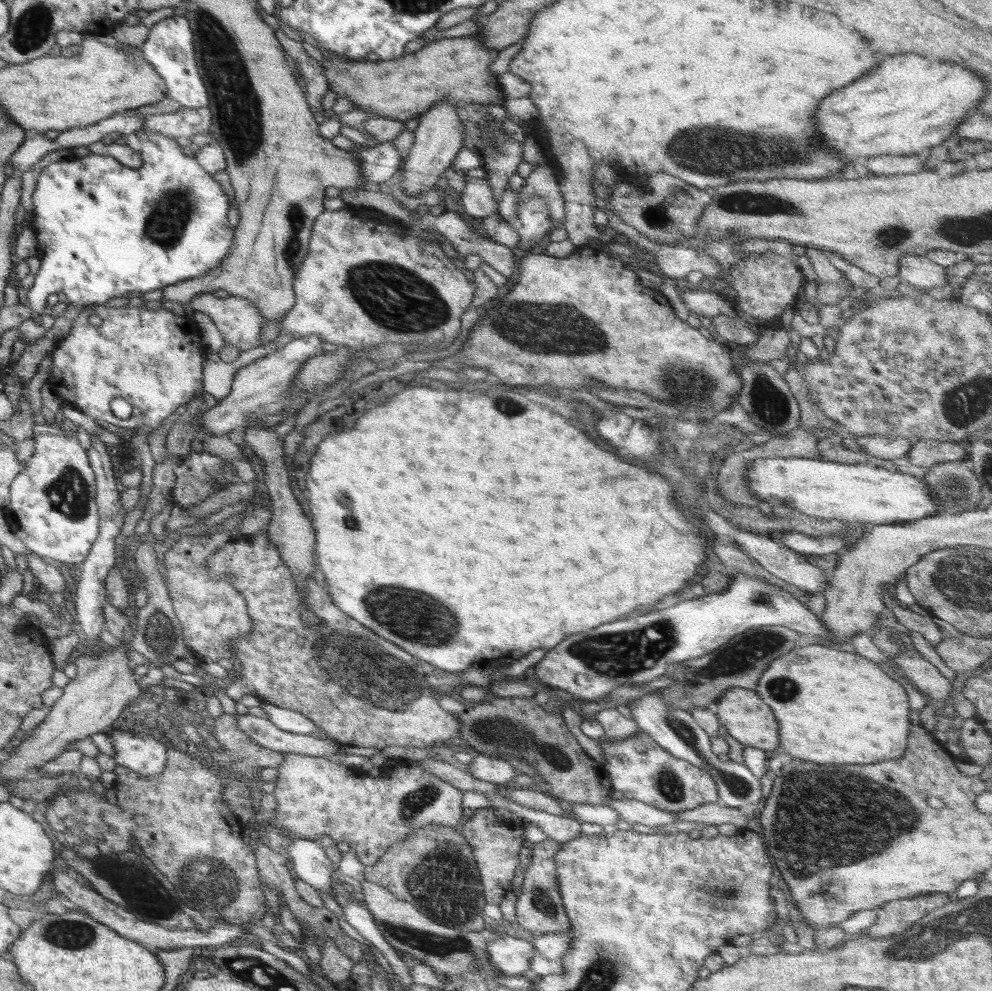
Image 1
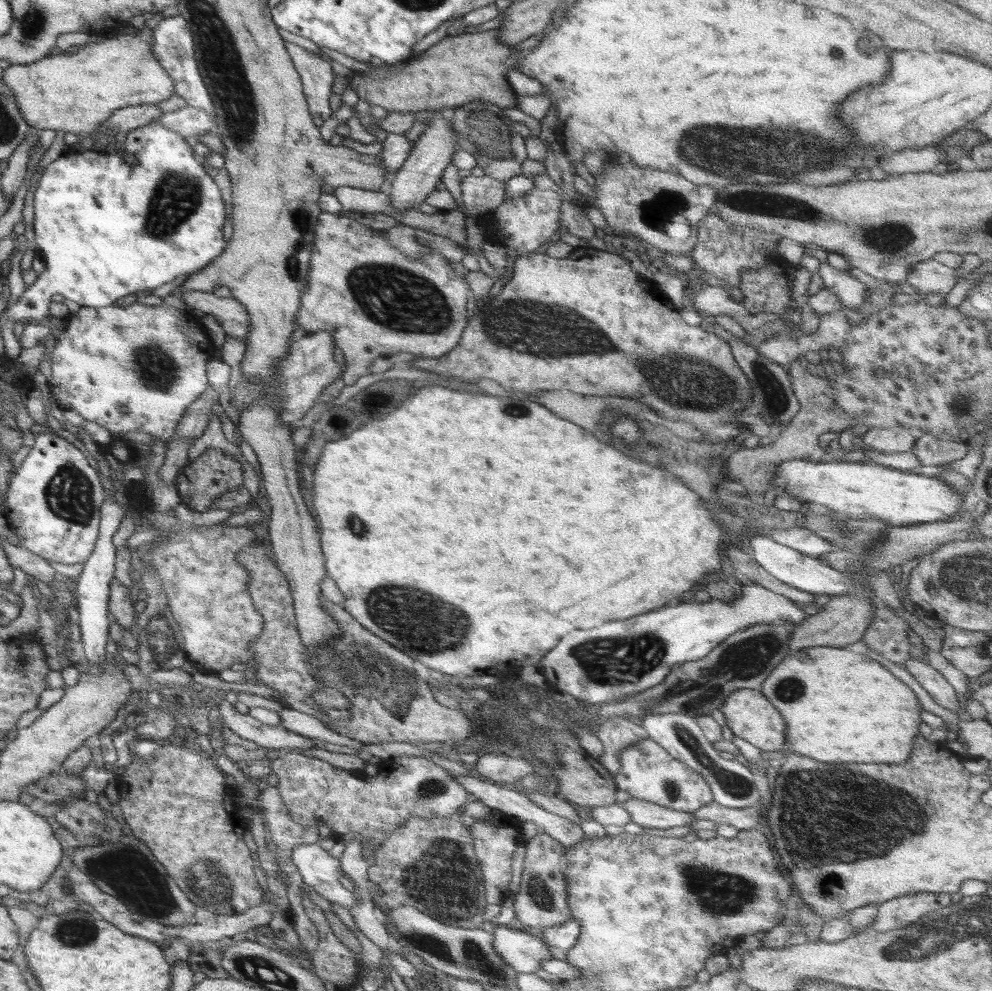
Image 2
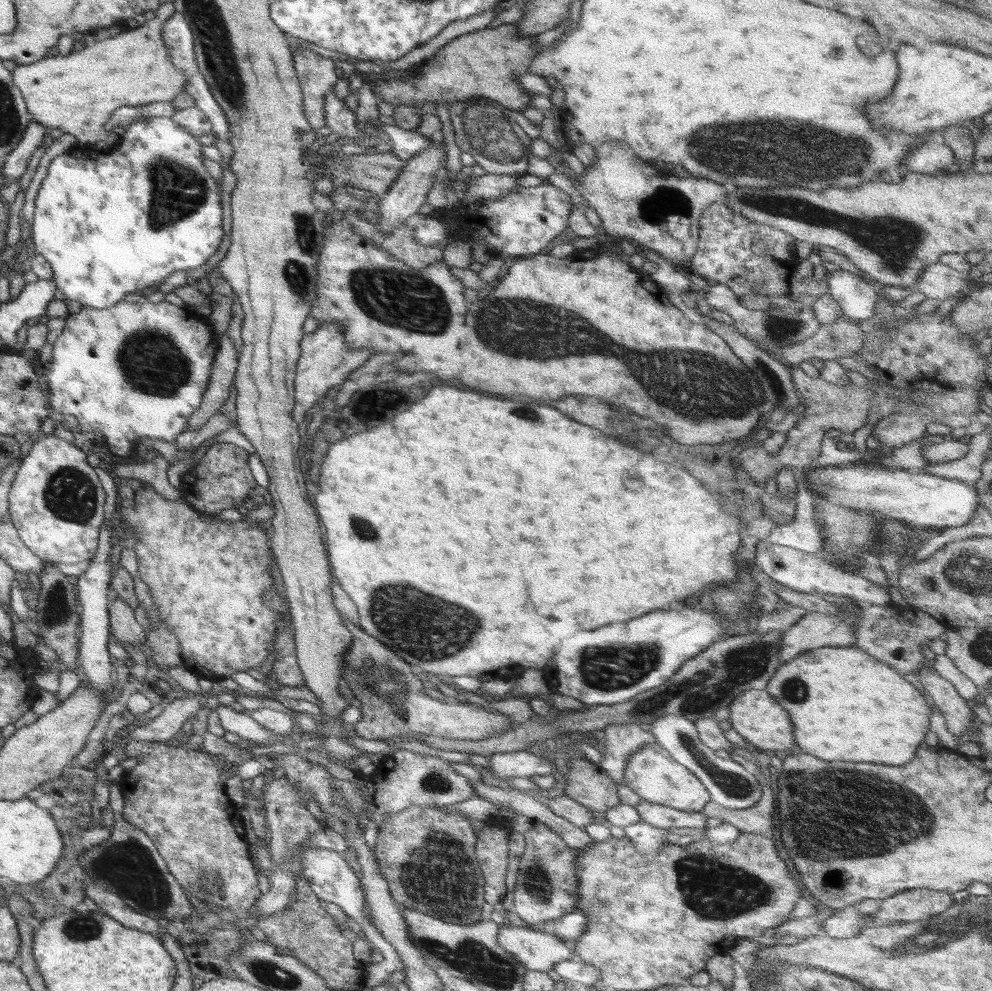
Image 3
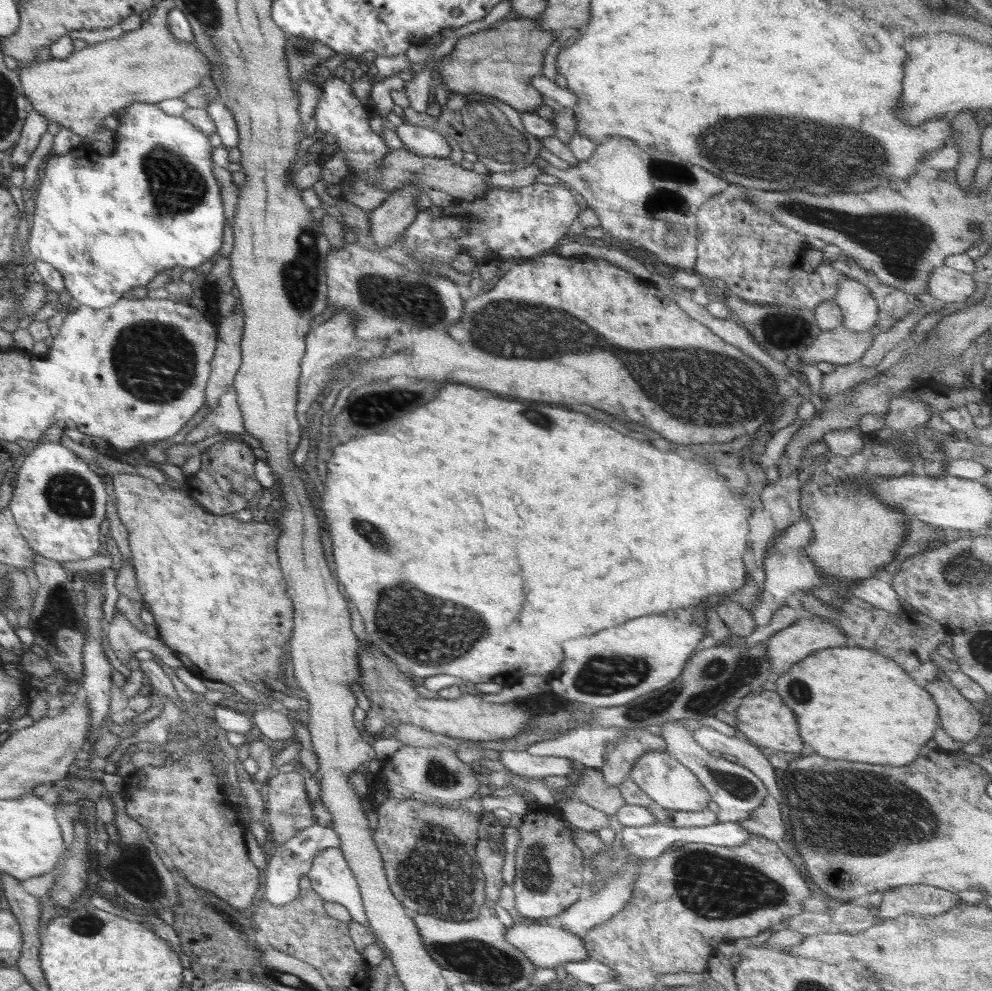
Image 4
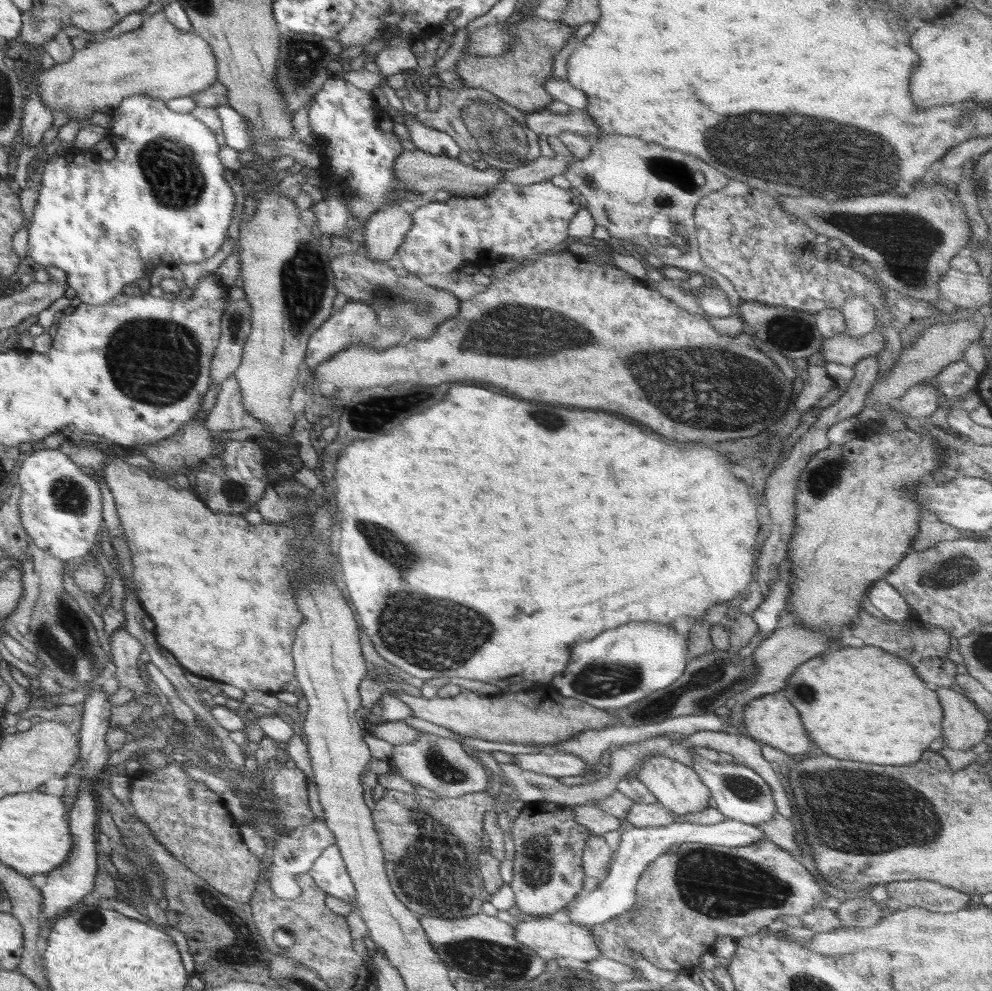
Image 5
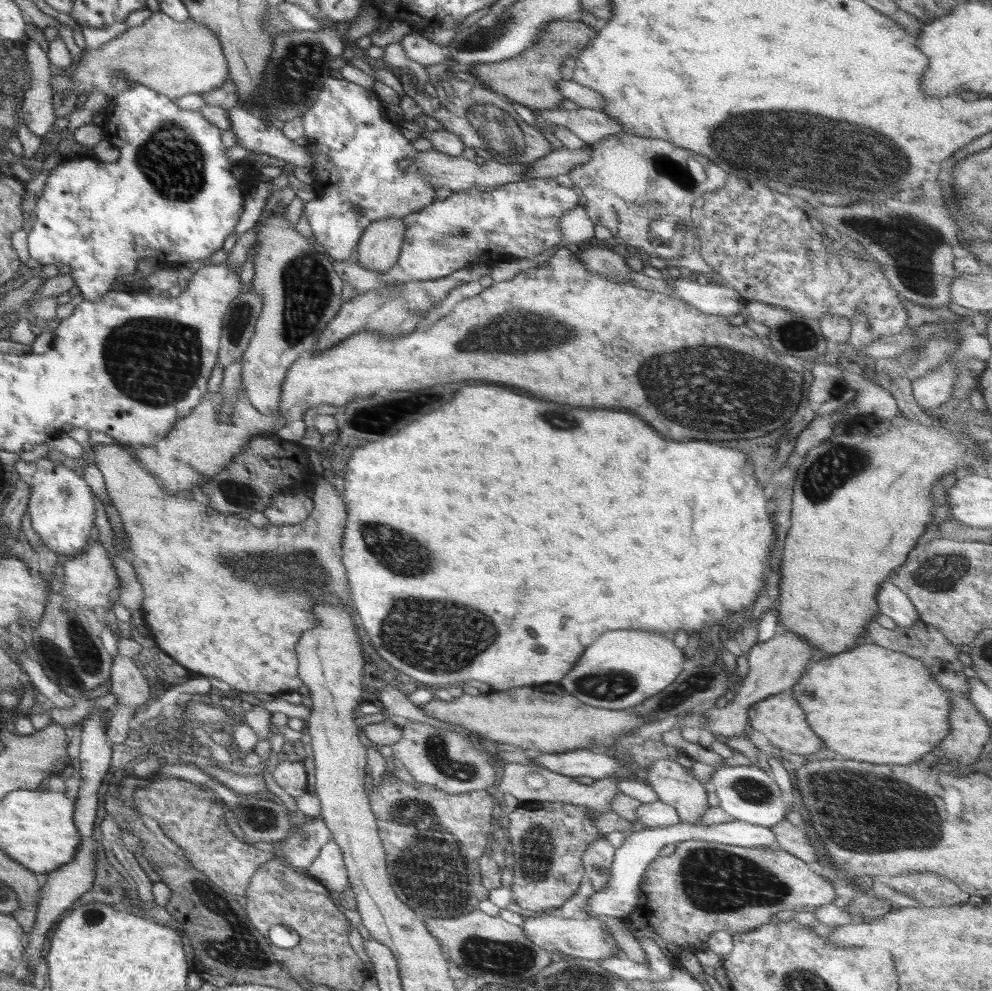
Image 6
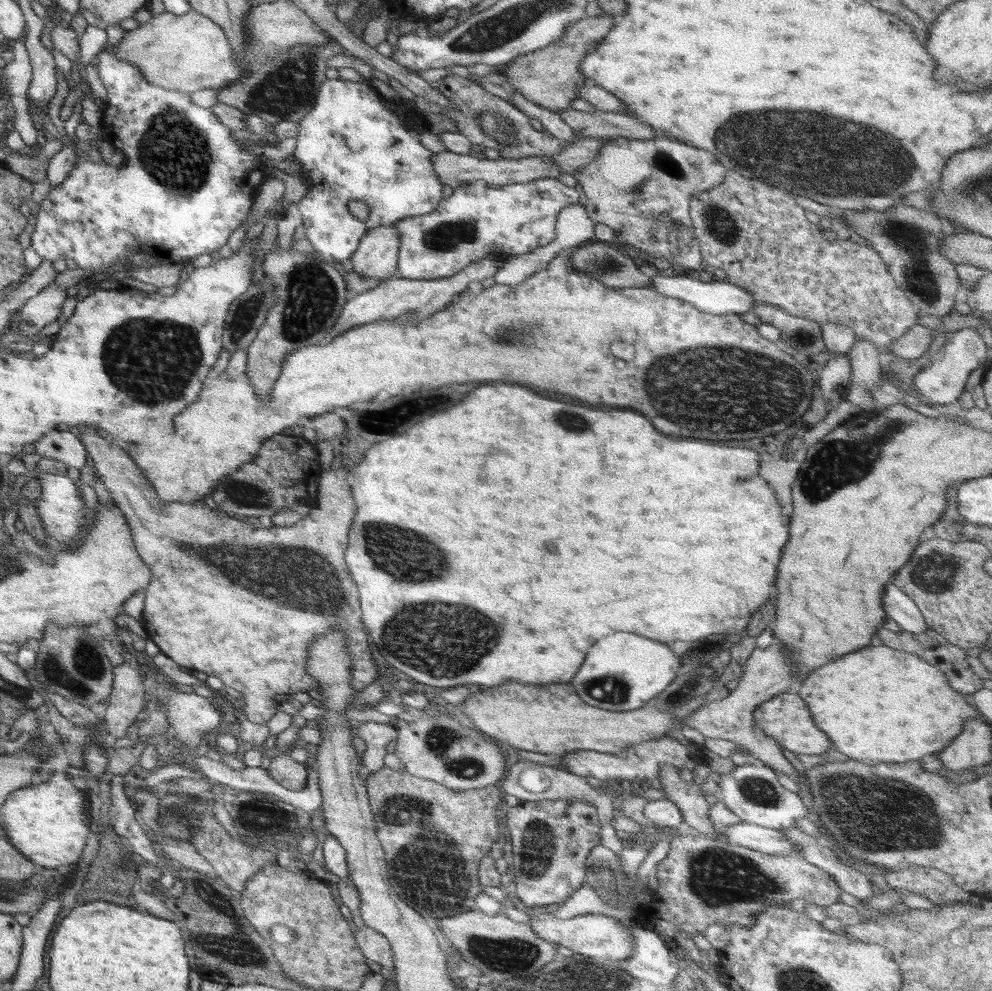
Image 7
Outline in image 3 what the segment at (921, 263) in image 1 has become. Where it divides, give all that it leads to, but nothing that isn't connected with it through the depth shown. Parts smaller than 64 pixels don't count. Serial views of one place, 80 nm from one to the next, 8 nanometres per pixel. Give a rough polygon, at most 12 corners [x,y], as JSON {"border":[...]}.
{"border":[[939,260],[913,290],[946,300],[963,291],[965,274]]}

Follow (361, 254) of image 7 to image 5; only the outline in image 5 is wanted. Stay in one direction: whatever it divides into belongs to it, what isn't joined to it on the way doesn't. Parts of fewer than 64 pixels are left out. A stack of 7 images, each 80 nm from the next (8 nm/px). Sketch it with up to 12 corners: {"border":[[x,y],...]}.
{"border":[[411,208],[369,216],[365,255],[388,262],[412,226]]}

